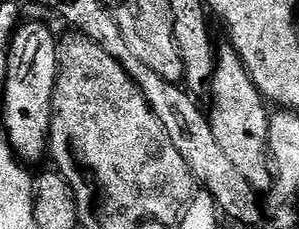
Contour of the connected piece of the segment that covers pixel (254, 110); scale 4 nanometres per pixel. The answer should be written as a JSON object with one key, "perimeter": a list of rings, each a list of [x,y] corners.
{"perimeter":[[[228,43],[222,45],[222,49],[220,46],[215,53],[216,65],[213,68],[213,79],[209,82],[207,90],[208,96],[213,96],[213,110],[210,108],[207,113],[211,123],[211,131],[215,131],[215,139],[219,143],[219,148],[227,154],[229,162],[243,174],[243,179],[247,179],[247,183],[251,183],[254,192],[257,195],[268,194],[272,190],[275,180],[275,169],[269,156],[269,119],[271,113],[270,110],[265,110],[267,102],[255,87],[241,56],[234,51],[232,45]]]}

